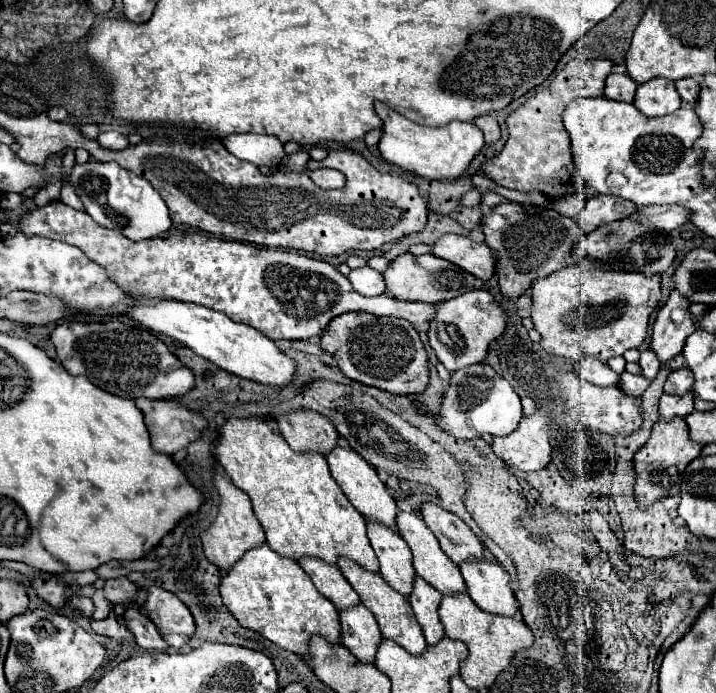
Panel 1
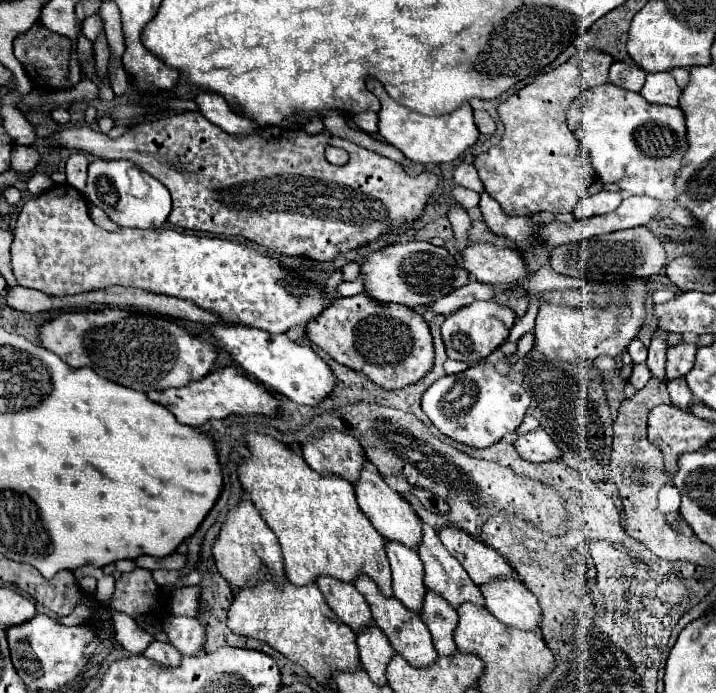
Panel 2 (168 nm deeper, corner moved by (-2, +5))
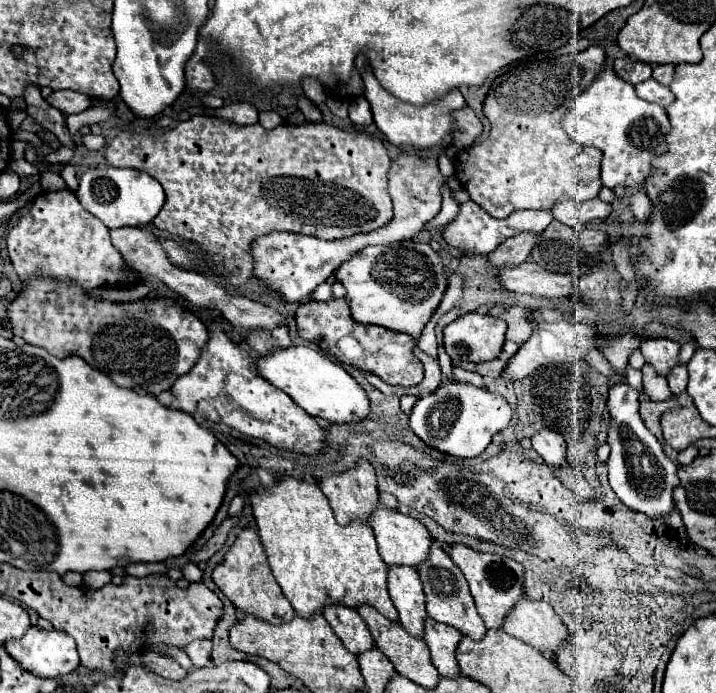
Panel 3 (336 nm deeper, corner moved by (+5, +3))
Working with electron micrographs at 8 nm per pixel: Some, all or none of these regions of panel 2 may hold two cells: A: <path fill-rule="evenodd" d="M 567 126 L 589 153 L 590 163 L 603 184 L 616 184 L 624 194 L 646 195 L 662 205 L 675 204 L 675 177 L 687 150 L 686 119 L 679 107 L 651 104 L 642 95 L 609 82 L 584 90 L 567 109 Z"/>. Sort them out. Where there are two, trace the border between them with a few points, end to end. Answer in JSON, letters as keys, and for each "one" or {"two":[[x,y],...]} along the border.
{"A":"one"}

